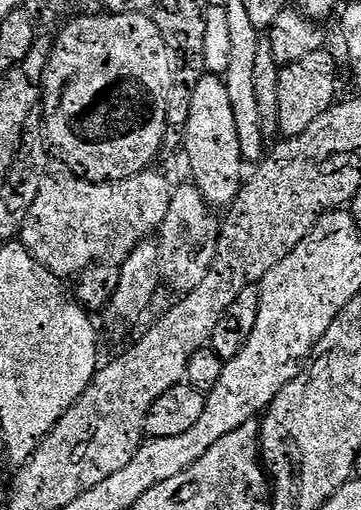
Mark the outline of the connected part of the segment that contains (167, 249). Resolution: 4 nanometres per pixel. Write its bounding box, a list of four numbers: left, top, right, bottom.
[158,184,221,295]

